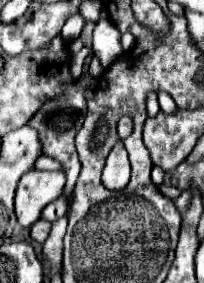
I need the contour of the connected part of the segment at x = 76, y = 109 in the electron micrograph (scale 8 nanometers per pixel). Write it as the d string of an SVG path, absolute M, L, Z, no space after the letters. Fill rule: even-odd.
M74 82L74 84L66 86L66 92L62 96L48 100L30 120L30 126L40 132L40 140L44 144L44 154L60 160L64 166L64 174L68 178L66 192L70 192L74 188L76 178L80 174L80 162L78 162L78 154L76 154L76 146L74 146L74 136L80 130L84 116L86 116L86 94L84 94L84 88L78 82Z

